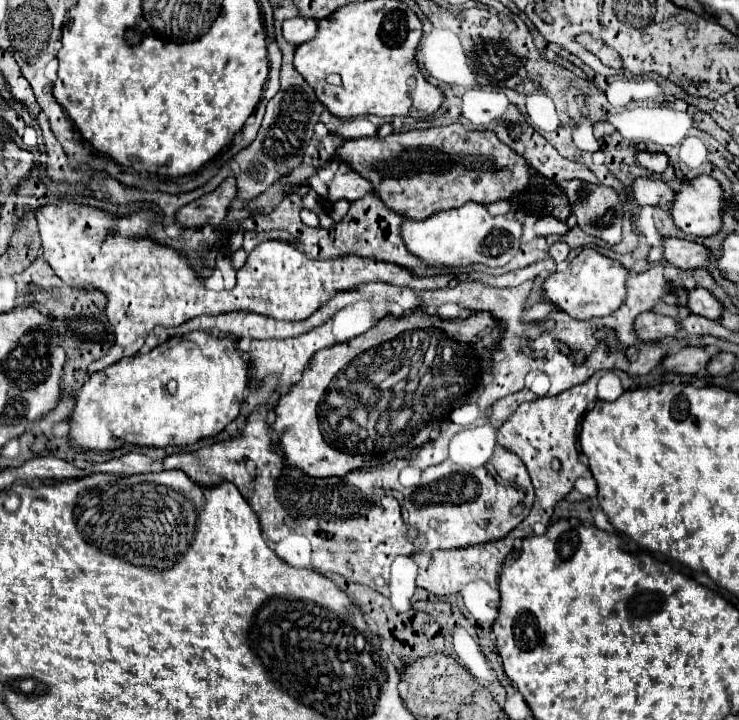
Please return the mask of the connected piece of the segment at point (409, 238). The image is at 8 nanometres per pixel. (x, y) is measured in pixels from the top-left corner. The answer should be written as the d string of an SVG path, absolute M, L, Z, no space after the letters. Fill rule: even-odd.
M466 203L456 209L440 211L426 221L404 219L400 225L400 235L408 253L424 261L428 267L466 267L472 263L500 267L506 265L520 247L522 225L506 215L492 217L484 205Z

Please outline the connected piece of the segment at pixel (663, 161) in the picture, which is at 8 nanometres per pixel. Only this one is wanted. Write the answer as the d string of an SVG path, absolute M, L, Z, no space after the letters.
M642 151L636 155L636 161L646 167L648 171L654 171L654 173L662 173L666 167L668 167L668 157L666 153L650 153L650 151Z

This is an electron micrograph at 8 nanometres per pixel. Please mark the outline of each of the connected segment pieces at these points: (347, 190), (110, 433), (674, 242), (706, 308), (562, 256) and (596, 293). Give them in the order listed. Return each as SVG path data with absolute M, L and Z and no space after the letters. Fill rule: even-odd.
M340 163L338 171L334 173L332 181L328 183L328 203L332 205L332 203L336 203L340 199L356 201L356 199L360 199L362 195L366 195L370 191L372 191L372 185L366 179L362 179L346 163Z
M192 331L180 339L164 341L144 355L124 357L120 363L92 373L88 383L84 383L76 393L76 403L68 419L70 447L74 451L108 451L122 445L184 447L204 437L218 435L230 421L238 417L248 387L248 365L244 361L244 353L238 353L234 345L236 341L230 337Z
M668 237L664 239L664 259L682 271L690 271L696 267L704 267L708 261L712 261L712 255L696 241Z
M702 287L688 291L688 305L686 307L690 309L690 313L702 315L706 319L720 319L720 313L722 313L722 305L718 303L718 299Z
M560 241L560 243L554 243L548 253L552 255L552 259L554 259L556 263L562 263L562 261L566 261L566 257L568 257L568 253L570 253L570 247L568 247L564 241Z
M582 249L566 269L552 273L544 285L542 293L548 303L552 303L558 311L568 313L574 319L586 321L590 317L604 317L610 315L616 307L620 307L626 295L626 277L628 271L614 259L600 255L594 249Z

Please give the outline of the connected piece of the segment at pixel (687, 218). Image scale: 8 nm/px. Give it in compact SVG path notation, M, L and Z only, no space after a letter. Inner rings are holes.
M700 175L694 177L690 181L684 181L682 187L676 191L676 201L672 201L672 221L674 225L684 231L686 235L694 235L694 237L708 237L720 231L722 227L722 187L716 179L708 177L708 175Z

